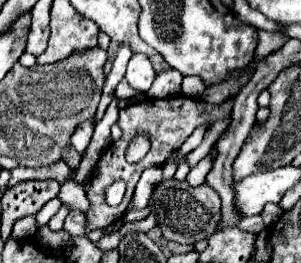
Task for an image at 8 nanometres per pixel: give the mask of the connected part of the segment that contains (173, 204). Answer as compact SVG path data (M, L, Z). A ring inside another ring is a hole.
M174 179L162 181L154 191L154 203L158 211L158 225L162 227L164 237L170 241L192 245L216 233L216 225L220 221L220 197L208 183L200 187L190 187L184 181L182 183Z

